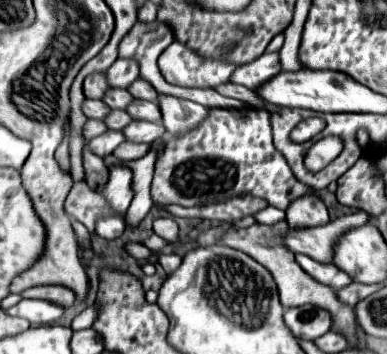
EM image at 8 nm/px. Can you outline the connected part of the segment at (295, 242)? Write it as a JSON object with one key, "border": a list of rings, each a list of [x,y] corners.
{"border":[[[358,211],[352,215],[338,217],[322,227],[304,227],[304,229],[288,229],[282,237],[282,245],[292,253],[304,253],[320,263],[330,263],[334,241],[348,229],[358,227],[370,221],[370,213]]]}

